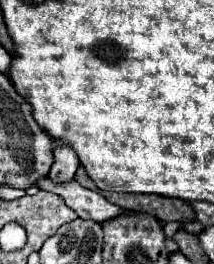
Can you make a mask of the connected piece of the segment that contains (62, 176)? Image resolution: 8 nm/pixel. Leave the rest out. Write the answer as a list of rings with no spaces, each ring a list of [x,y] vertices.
[[[53,141],[53,155],[55,155],[55,163],[49,171],[51,181],[57,185],[65,185],[65,183],[73,181],[75,171],[79,167],[79,159],[77,159],[75,151],[67,145],[59,145],[57,141]]]

